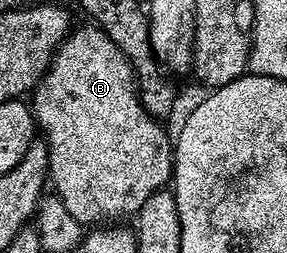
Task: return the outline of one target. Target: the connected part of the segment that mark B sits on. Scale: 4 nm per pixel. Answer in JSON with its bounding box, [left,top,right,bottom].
[30,23,174,227]

